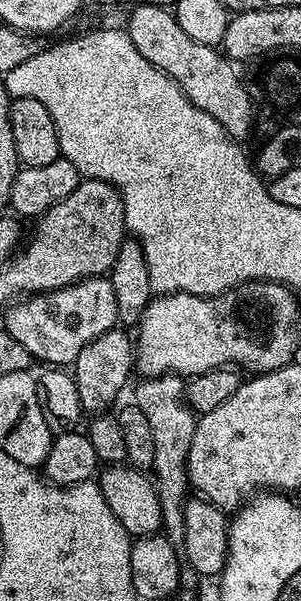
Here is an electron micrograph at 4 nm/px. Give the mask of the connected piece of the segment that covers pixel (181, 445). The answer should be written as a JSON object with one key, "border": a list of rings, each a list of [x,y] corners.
{"border":[[[180,376],[150,377],[140,383],[142,385],[134,391],[131,401],[139,407],[139,411],[143,411],[143,415],[147,415],[147,423],[151,423],[151,436],[155,439],[155,459],[151,473],[158,488],[157,497],[161,501],[162,518],[166,522],[176,522],[186,496],[185,489],[190,488],[185,464],[197,426],[195,414],[183,400],[183,381]]]}

